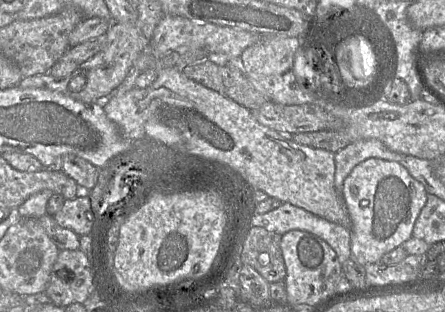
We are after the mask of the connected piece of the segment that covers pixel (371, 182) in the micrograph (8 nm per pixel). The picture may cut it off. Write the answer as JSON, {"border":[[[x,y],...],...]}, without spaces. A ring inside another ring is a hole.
{"border":[[[369,158],[356,165],[346,177],[343,200],[351,219],[351,258],[365,266],[379,262],[381,257],[412,237],[413,227],[427,202],[428,193],[400,163]]]}

